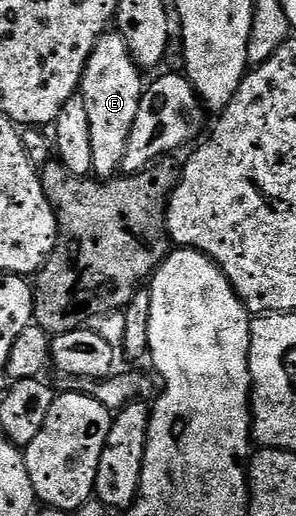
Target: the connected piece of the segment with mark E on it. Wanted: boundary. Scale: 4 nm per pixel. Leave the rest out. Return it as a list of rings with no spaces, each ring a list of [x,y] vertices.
[[[108,31],[97,43],[93,55],[87,60],[83,72],[81,95],[89,111],[89,132],[93,138],[93,173],[99,179],[111,179],[123,168],[127,154],[129,131],[137,119],[137,107],[143,98],[144,74],[129,55],[123,34]]]

